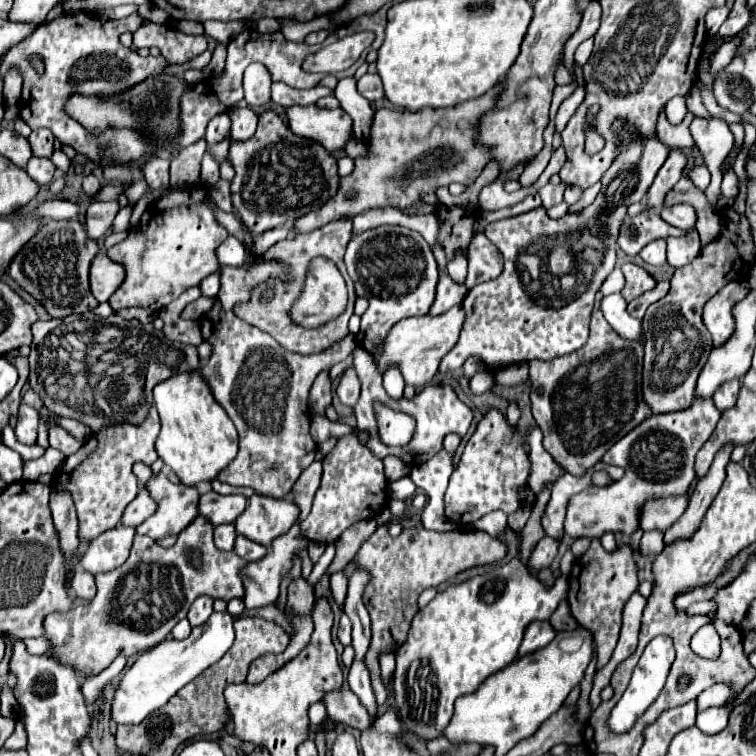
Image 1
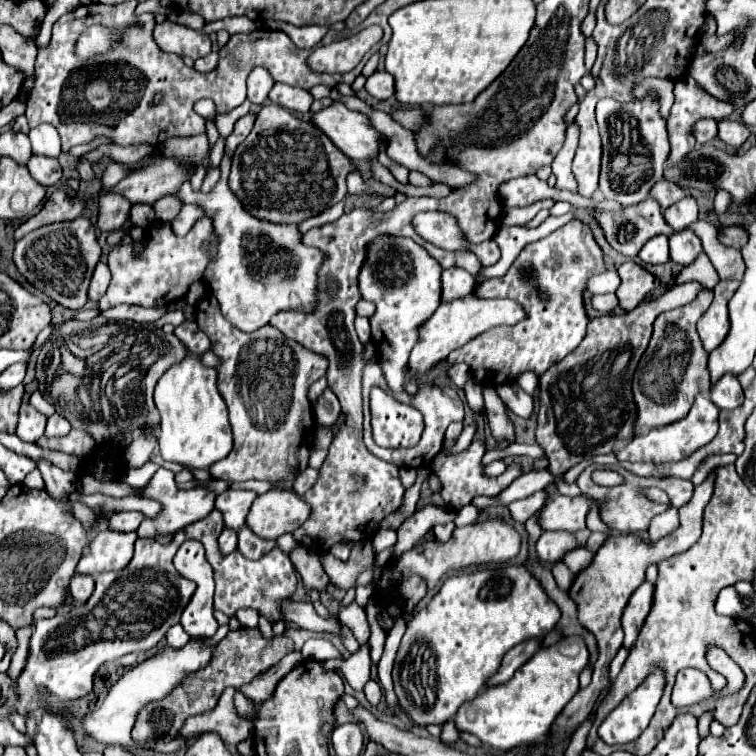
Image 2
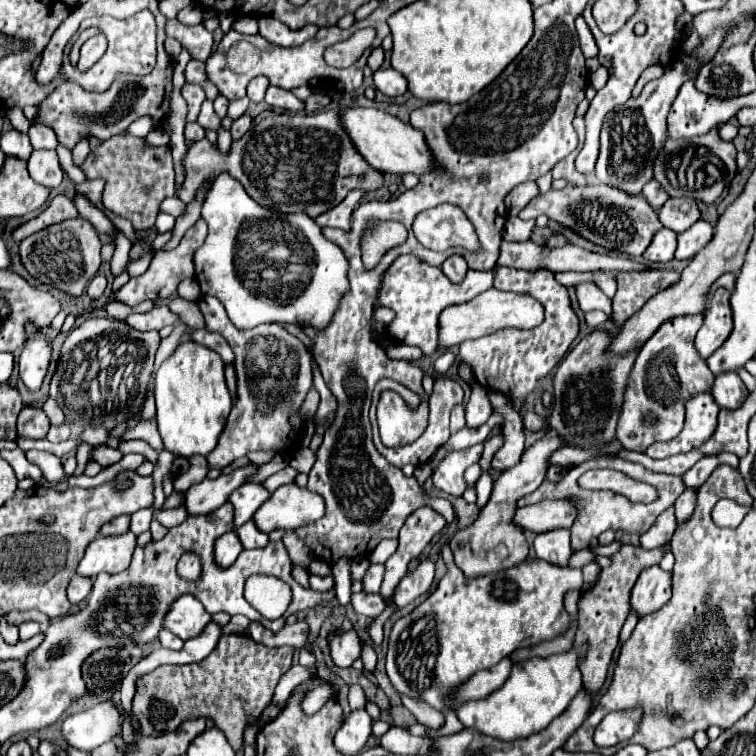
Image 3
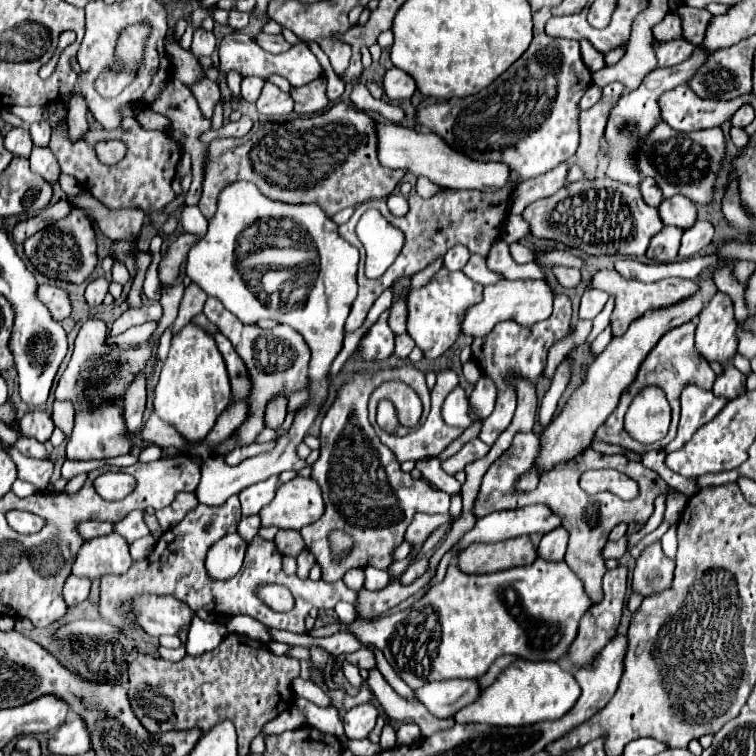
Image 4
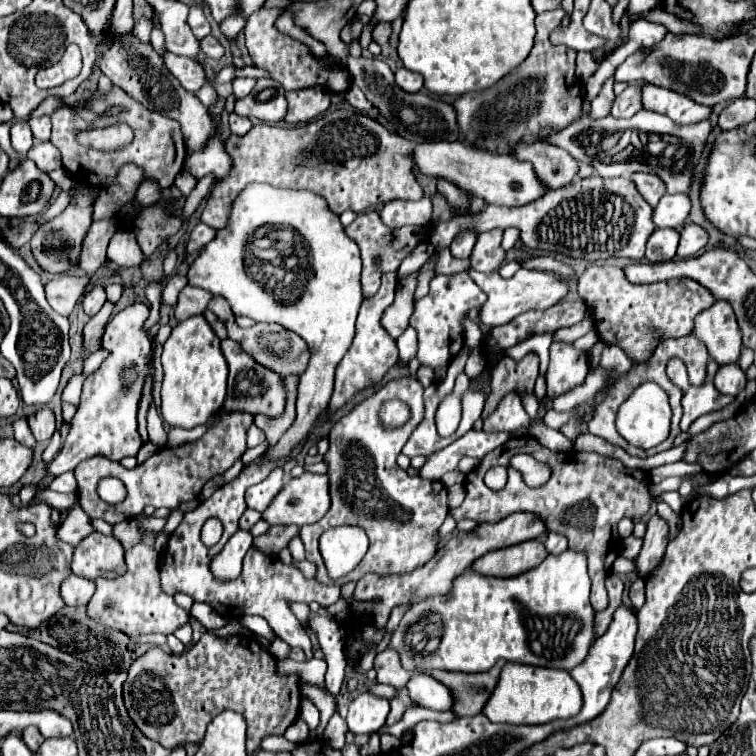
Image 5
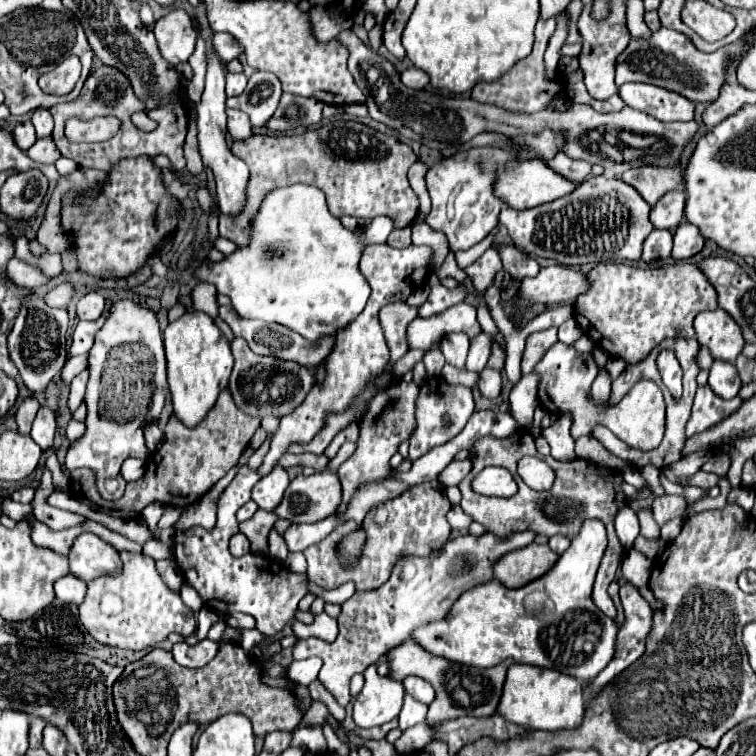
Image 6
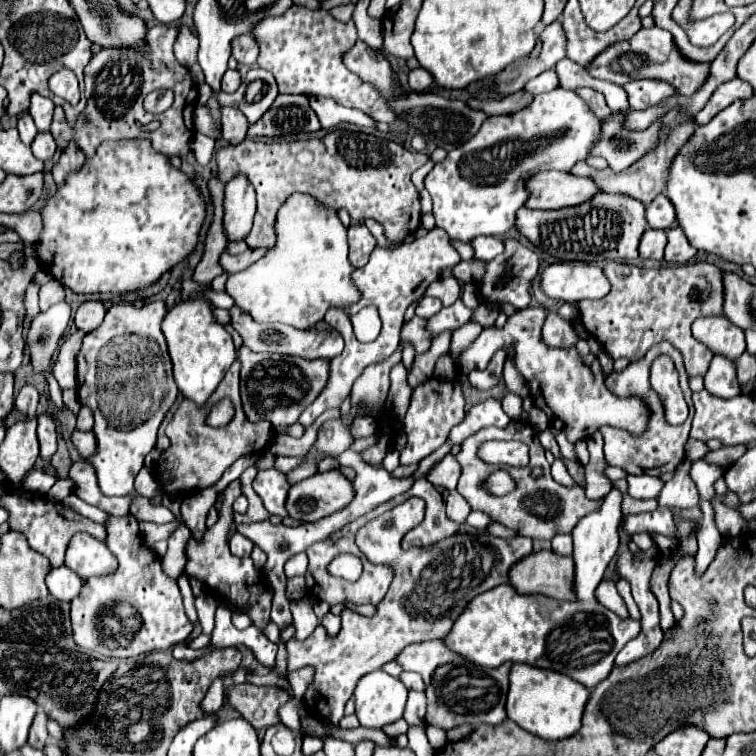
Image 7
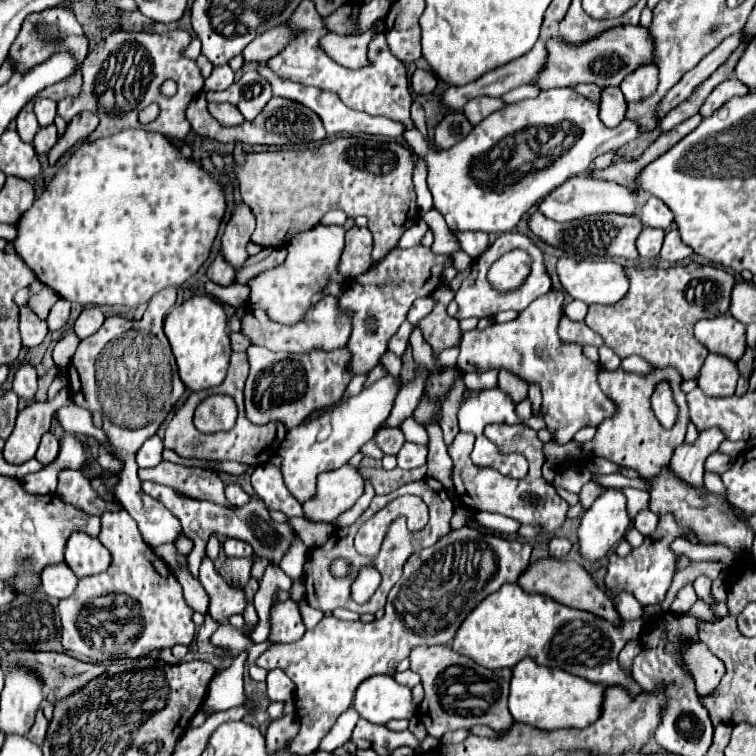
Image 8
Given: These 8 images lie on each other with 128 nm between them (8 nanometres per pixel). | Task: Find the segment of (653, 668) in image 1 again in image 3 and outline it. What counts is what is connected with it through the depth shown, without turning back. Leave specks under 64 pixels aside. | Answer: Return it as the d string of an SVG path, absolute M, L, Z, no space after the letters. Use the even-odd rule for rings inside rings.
M638 710L608 714L596 728L596 734L594 734L596 746L614 746L622 740L628 740L636 732L638 720L640 720Z

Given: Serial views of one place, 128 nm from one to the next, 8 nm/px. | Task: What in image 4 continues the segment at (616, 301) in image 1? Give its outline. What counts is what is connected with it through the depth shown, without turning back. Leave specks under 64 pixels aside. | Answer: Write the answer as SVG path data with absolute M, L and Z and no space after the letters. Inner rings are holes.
M556 266L556 268L552 268L552 274L556 276L560 286L576 286L576 284L580 284L580 270L578 268ZM584 290L582 294L582 302L580 302L580 318L592 320L594 316L598 316L606 304L608 296L602 290Z

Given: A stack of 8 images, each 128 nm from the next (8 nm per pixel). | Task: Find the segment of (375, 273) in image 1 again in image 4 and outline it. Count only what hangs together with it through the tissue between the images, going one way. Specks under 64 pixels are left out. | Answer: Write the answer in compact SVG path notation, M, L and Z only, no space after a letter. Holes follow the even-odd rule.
M442 268L428 286L414 290L410 288L408 294L408 334L414 338L416 344L422 344L424 358L436 360L452 344L458 340L462 332L462 318L464 312L482 300L482 286L470 280L464 272L450 272Z

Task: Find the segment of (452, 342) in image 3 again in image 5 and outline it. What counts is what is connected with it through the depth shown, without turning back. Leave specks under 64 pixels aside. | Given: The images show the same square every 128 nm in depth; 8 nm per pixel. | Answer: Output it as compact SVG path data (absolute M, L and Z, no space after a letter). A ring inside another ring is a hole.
M522 268L508 280L504 280L498 272L482 274L482 272L470 270L468 274L488 294L488 302L484 304L484 308L480 312L480 322L484 326L508 324L518 314L528 312L528 310L546 310L546 308L558 304L568 294L568 282L564 278L558 278L556 274L550 274L550 272L538 272L538 270L524 270Z

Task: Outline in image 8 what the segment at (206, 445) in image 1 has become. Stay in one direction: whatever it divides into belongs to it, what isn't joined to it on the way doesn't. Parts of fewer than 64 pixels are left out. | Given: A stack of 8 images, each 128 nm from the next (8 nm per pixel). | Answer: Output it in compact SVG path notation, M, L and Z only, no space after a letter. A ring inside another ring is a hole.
M196 294L172 310L164 320L164 332L170 340L178 372L188 390L198 392L224 380L230 360L230 334L228 334L228 316L224 302L208 294Z

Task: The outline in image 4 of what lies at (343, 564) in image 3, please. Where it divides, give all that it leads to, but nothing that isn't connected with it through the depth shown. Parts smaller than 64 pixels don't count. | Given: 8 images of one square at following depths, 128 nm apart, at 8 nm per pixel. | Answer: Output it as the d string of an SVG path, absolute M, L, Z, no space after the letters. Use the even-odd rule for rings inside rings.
M340 602L334 610L336 610L336 614L338 614L338 618L340 618L342 624L350 624L350 622L356 620L356 610L348 602Z

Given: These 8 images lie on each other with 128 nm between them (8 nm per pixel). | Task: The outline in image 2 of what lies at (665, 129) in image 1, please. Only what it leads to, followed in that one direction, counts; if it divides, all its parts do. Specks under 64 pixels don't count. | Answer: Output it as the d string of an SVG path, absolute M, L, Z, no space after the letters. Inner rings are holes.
M652 76L636 84L632 94L636 99L642 99L643 93L648 93L648 91L658 92L660 94L660 114L664 118L668 118L668 112L670 112L674 103L673 89L674 82L670 78L654 78ZM700 120L694 126L694 132L696 132L696 142L706 144L718 136L718 124L716 120Z

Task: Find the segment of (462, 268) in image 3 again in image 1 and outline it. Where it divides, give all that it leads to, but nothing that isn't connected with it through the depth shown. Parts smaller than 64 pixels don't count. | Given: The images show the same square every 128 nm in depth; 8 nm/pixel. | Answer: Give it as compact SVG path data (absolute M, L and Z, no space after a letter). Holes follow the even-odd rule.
M440 274L438 290L436 290L436 300L434 300L432 308L430 308L430 314L438 316L438 314L450 310L456 304L462 304L466 292L468 292L468 288L464 284L454 282L448 274Z

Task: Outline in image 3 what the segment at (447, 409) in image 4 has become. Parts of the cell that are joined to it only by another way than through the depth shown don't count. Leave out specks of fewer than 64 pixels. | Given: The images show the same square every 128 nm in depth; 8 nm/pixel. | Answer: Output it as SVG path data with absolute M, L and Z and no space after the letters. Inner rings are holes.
M458 404L454 410L452 410L452 416L450 416L450 432L456 434L460 428L464 428L466 420L464 420L464 406Z

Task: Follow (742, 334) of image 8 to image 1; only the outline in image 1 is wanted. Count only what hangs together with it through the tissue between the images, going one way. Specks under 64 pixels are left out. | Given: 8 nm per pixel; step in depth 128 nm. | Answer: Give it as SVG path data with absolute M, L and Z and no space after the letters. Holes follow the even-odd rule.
M748 280L728 282L718 294L714 294L706 302L702 322L706 324L714 346L724 344L732 336L732 332L734 332L732 306L734 306L734 302L744 298L744 294L748 294L748 290L750 290Z

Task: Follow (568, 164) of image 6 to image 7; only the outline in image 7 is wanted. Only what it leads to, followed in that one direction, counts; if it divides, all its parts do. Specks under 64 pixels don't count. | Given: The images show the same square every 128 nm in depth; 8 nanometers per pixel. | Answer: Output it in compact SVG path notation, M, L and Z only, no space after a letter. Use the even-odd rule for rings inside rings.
M688 120L688 122L680 124L680 126L676 126L674 130L668 132L668 136L666 136L664 140L660 140L660 144L658 144L654 150L646 152L646 156L642 156L642 160L634 162L630 168L626 168L626 170L622 170L622 172L618 172L618 174L612 172L610 168L606 168L606 170L594 170L594 168L590 168L586 162L578 162L578 164L572 168L572 172L574 172L576 176L588 176L588 178L592 178L602 190L608 190L608 192L614 192L614 194L626 194L626 196L636 198L636 200L640 200L642 204L648 206L648 204L664 190L668 166L670 166L670 162L674 160L674 156L678 154L678 150L682 148L682 144L694 134L696 126L698 126L698 124L696 124L694 120Z

